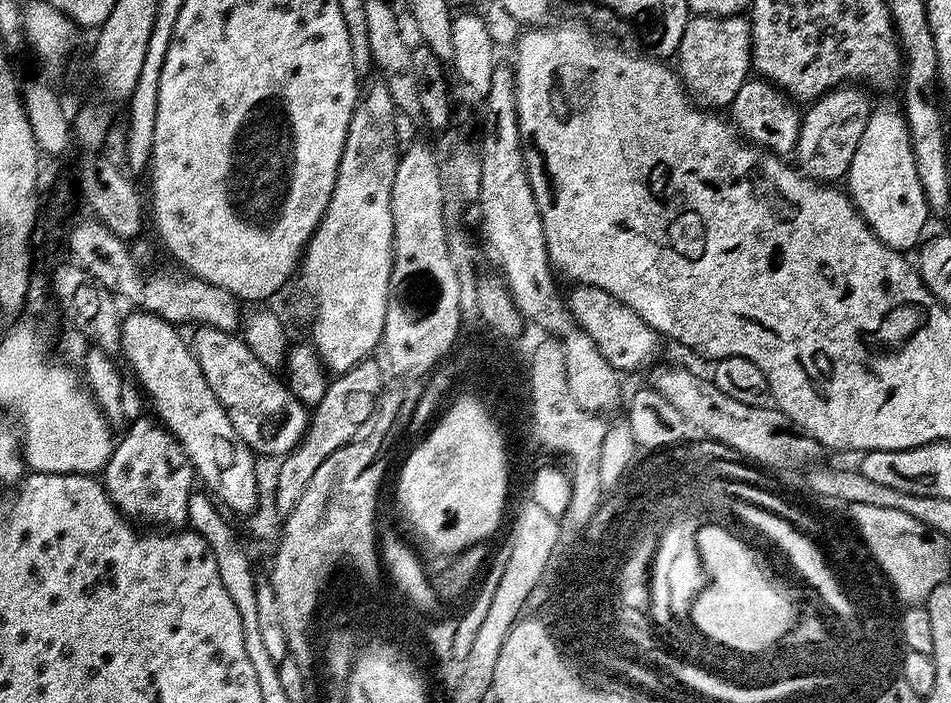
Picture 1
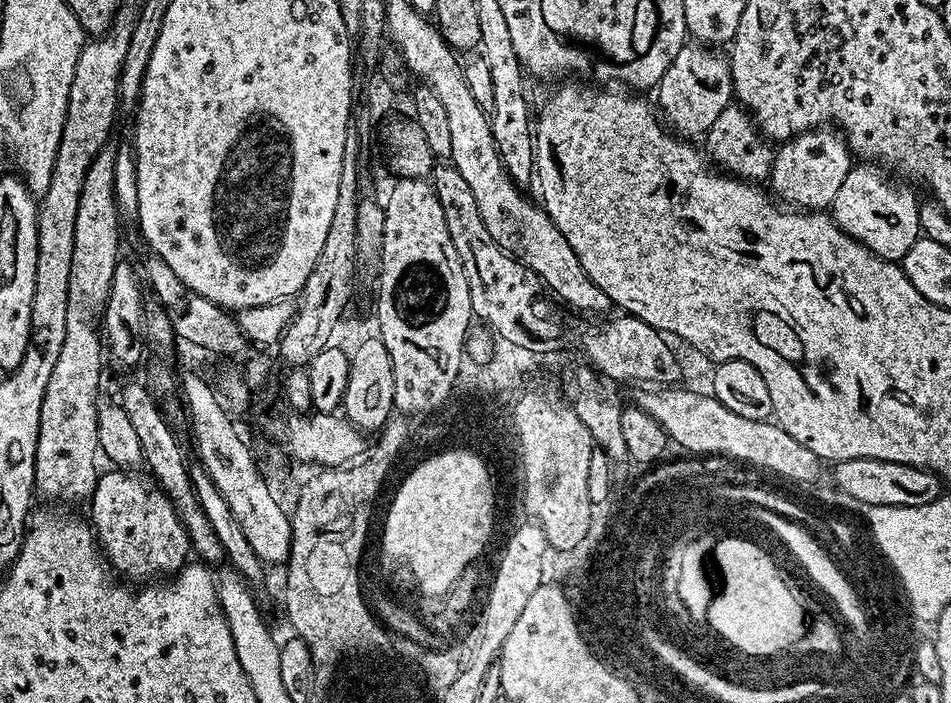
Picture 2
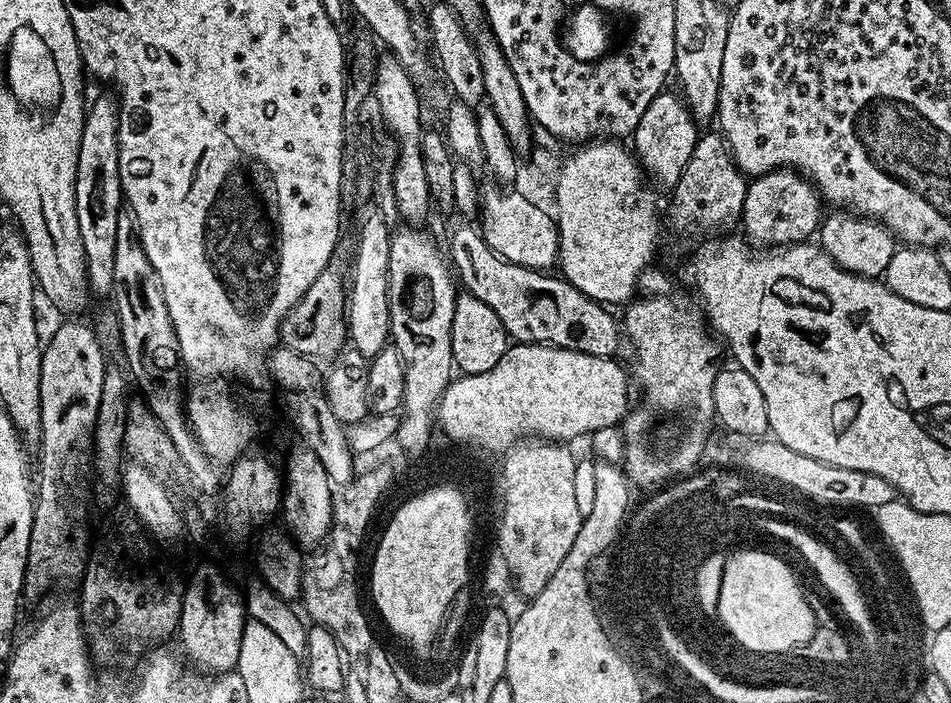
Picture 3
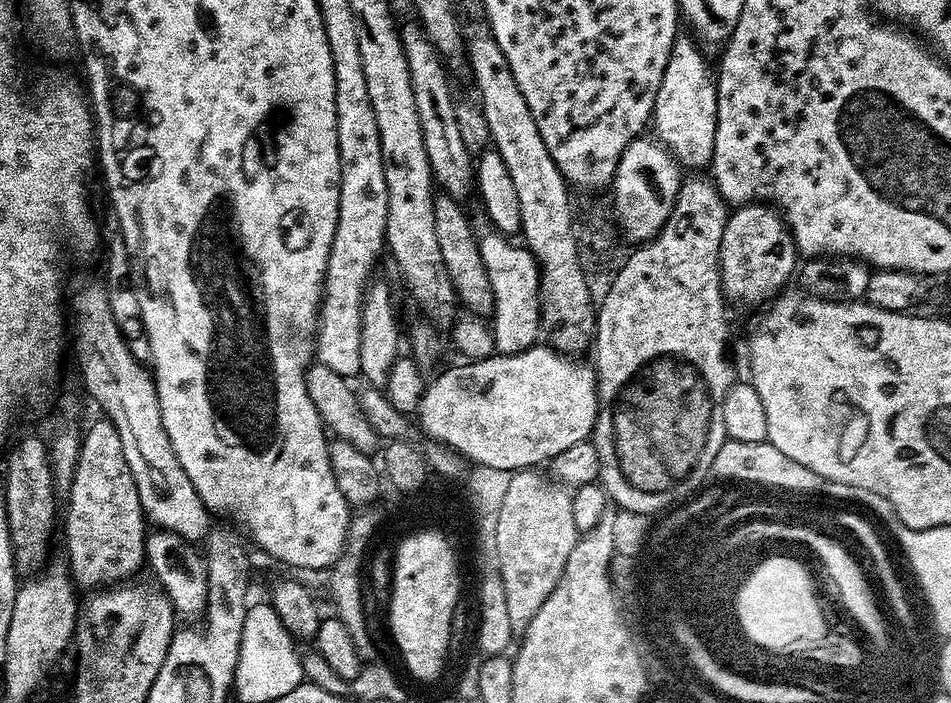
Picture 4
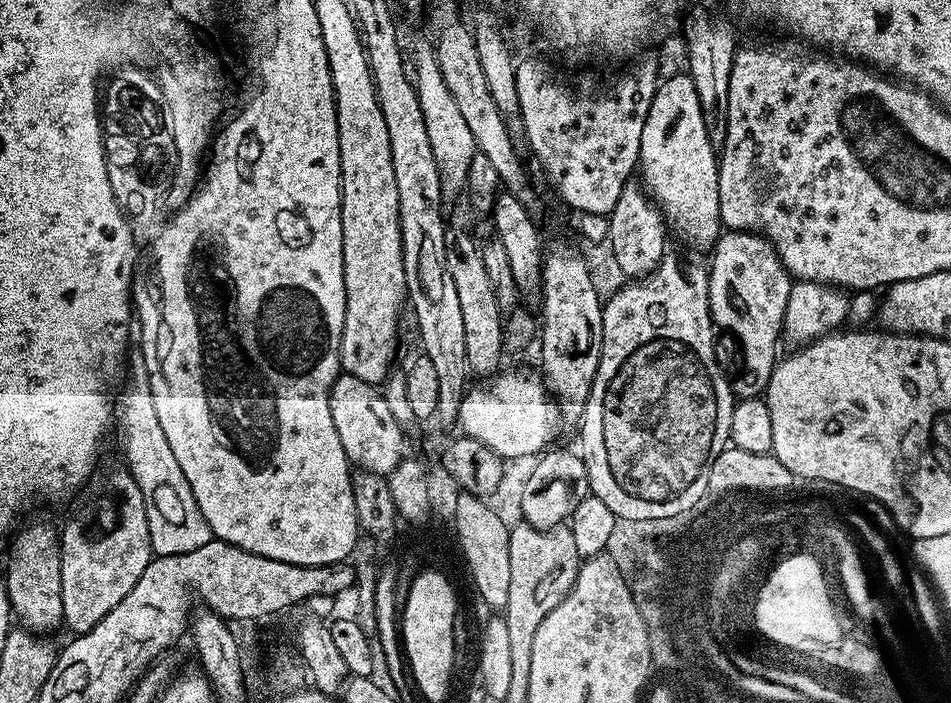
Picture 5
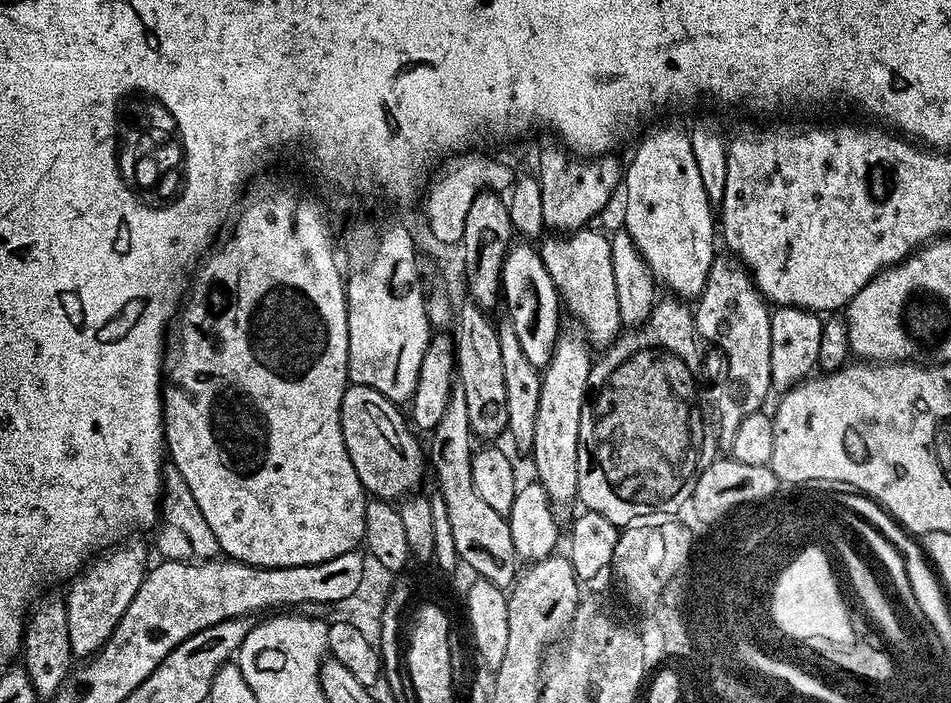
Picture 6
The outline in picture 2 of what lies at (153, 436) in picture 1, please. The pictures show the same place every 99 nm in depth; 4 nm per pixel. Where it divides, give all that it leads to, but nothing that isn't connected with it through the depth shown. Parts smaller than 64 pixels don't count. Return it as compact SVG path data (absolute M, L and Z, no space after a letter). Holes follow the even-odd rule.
M132 470L108 471L112 472L106 473L105 476L103 473L97 479L96 489L91 494L92 516L90 515L90 523L93 532L96 533L96 543L99 544L100 551L103 552L112 571L128 582L136 582L132 580L152 582L157 578L168 578L179 572L190 560L190 553L184 549L188 535L170 502L170 498L155 479L149 478L147 475L144 475L145 477L135 476L135 471Z

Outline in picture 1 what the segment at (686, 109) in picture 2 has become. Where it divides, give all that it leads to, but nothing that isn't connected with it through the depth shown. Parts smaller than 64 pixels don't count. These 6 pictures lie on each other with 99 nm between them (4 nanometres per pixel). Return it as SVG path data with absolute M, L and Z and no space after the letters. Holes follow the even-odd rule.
M693 15L682 34L678 49L678 75L689 96L712 110L727 109L734 94L750 78L752 67L752 25L747 15Z

